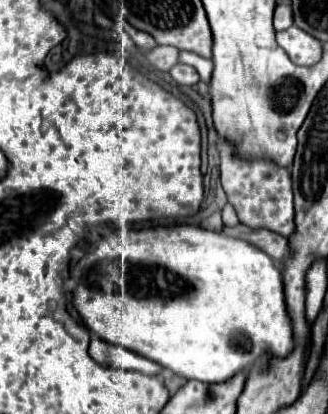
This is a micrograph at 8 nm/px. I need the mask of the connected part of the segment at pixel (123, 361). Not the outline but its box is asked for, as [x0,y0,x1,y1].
[89,333,161,375]

